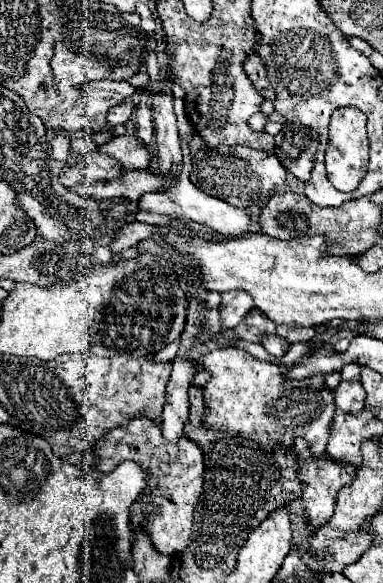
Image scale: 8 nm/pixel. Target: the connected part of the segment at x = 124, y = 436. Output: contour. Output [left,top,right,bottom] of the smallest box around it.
[96,417,204,555]

